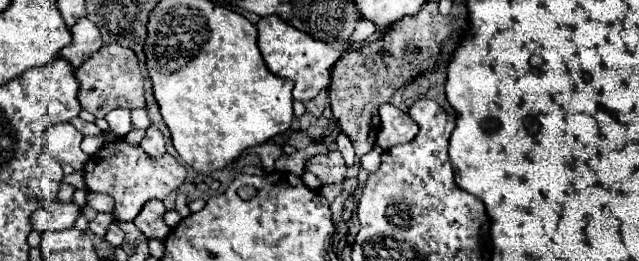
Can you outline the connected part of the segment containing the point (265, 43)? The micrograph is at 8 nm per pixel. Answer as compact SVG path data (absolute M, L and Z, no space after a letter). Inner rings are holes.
M278 16L260 18L256 28L258 28L258 48L262 52L262 58L268 66L268 70L272 70L272 74L276 74L280 78L288 78L294 82L294 98L296 100L308 102L308 100L316 98L322 92L322 88L328 86L330 68L344 54L342 46L318 42L318 40L310 38L308 34L288 26Z

